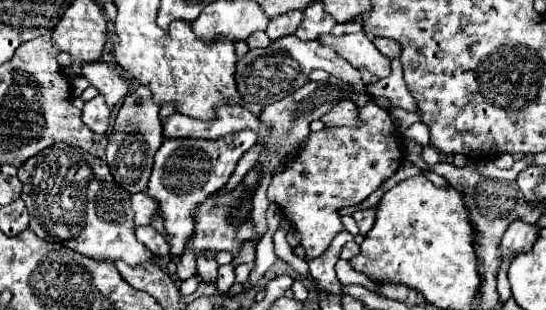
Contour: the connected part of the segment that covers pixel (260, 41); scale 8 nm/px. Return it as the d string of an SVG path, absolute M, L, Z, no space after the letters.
M255 31L255 33L247 39L247 45L249 45L249 49L255 49L255 47L269 47L271 41L267 39L265 31Z

